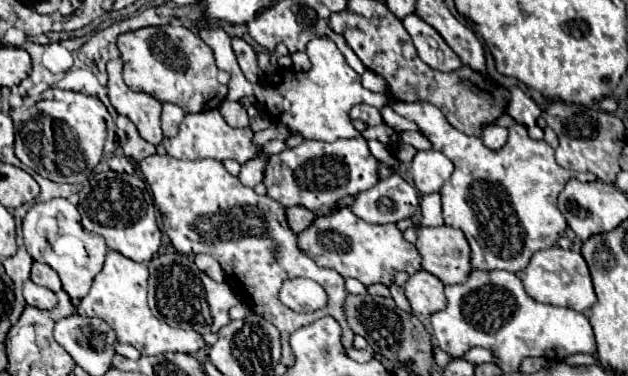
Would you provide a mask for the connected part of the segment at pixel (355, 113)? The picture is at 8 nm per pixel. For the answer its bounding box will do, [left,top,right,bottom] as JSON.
[350,104,384,126]

